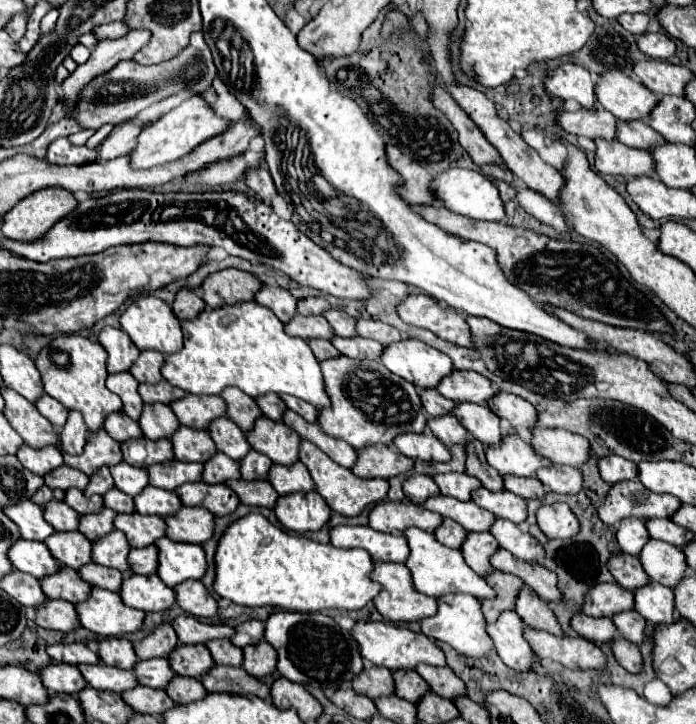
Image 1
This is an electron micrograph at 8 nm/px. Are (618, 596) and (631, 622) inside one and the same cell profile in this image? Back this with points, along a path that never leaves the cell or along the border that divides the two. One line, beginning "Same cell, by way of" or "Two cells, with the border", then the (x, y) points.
Two cells, with the border (612, 618), (614, 615), (617, 615), (618, 613), (635, 610)

